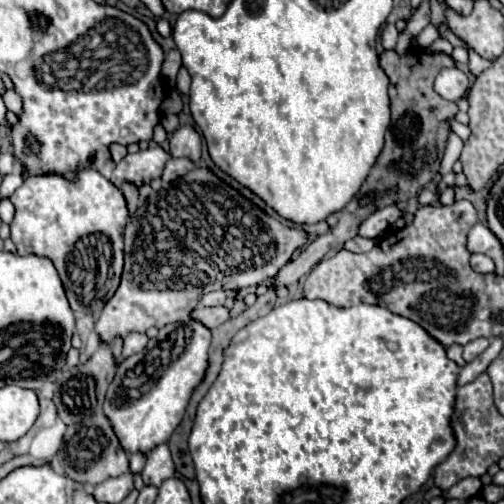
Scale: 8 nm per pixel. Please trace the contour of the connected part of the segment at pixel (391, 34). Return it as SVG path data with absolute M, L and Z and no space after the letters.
M385 24L383 32L381 32L381 44L383 44L383 48L385 50L393 50L395 44L397 44L397 36L399 36L399 32L397 32L395 24Z

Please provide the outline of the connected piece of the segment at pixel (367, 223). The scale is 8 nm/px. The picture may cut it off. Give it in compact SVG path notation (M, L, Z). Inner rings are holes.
M385 206L377 212L373 212L367 220L361 222L359 226L359 236L363 238L377 238L387 226L391 226L397 218L401 216L399 208L397 206Z

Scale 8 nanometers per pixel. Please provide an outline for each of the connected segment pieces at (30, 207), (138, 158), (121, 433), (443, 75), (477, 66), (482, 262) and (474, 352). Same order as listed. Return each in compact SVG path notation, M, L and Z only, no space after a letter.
M85 168L77 172L75 180L67 180L61 174L27 176L23 186L11 194L11 202L15 206L15 218L9 224L9 228L11 240L17 246L17 254L41 254L51 258L61 276L71 308L77 314L99 314L119 288L123 272L123 230L129 222L123 192L97 170Z
M159 144L149 146L147 150L139 150L135 154L127 154L111 172L111 180L115 184L121 184L123 180L133 182L137 186L151 182L153 178L159 178L163 174L165 162L171 158L169 152L165 152Z
M199 320L173 322L159 330L159 336L149 344L125 358L107 390L103 404L105 416L113 422L113 430L129 452L149 452L161 442L167 442L173 430L179 426L191 394L197 384L203 382L209 366L207 350L211 344L211 330Z
M457 66L443 68L435 78L435 92L451 102L457 102L461 96L465 96L467 88L469 80Z
M469 50L469 70L473 76L479 76L489 66L491 66L491 60L485 60L479 54L473 54L473 50Z
M471 254L471 266L481 274L489 274L495 270L495 264L487 254Z
M477 338L477 340L469 342L469 344L465 344L465 348L463 348L465 362L471 362L473 358L477 358L487 346L489 346L489 340L487 338Z

